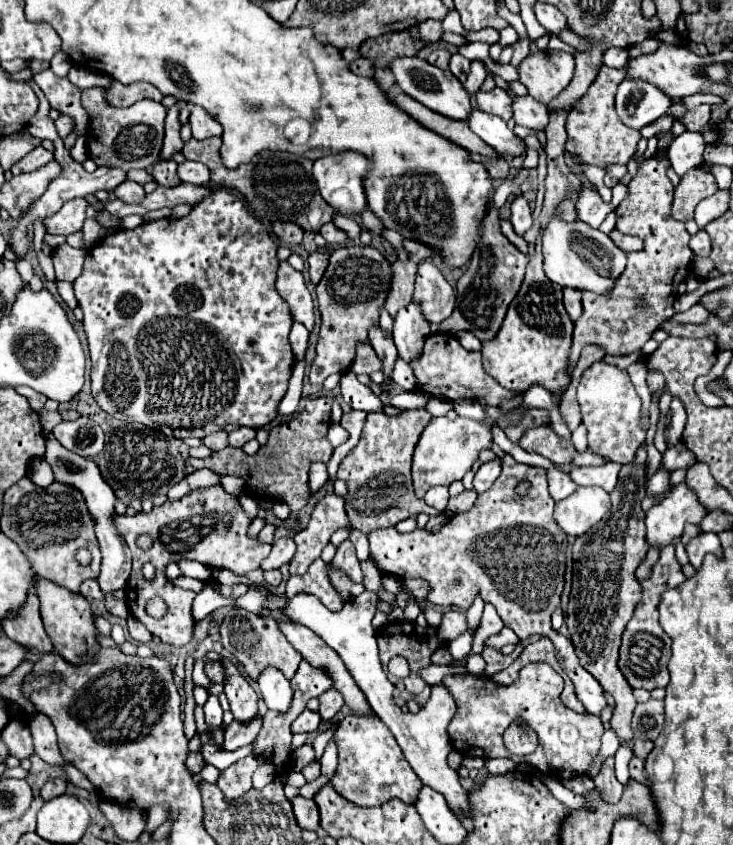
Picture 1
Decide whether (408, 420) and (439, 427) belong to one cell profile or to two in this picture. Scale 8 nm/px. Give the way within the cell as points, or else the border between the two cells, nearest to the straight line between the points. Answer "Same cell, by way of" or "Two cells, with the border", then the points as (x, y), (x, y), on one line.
Two cells, with the border (424, 500), (419, 499), (414, 492), (411, 475), (412, 460), (422, 430), (434, 418)

